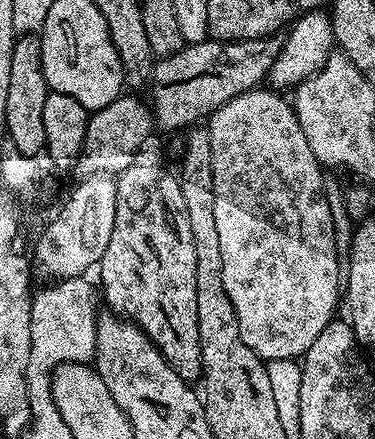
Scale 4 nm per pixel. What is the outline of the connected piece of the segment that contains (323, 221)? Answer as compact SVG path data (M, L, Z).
M266 87L249 89L247 93L241 93L236 99L224 103L224 107L217 109L208 121L214 168L212 215L216 221L217 238L220 239L220 267L224 279L224 291L236 313L240 339L244 339L244 343L252 347L255 355L267 363L290 361L293 357L301 358L308 351L308 347L312 347L316 335L320 335L320 331L324 331L324 327L328 327L328 323L335 320L334 308L340 305L340 269L338 273L340 254L334 238L332 211L328 211L328 202L323 189L324 169L318 164L316 155L312 155L312 147L308 147L308 139L304 139L304 131L300 127L298 116L294 113L293 104L282 97L285 96L281 92L271 91Z

